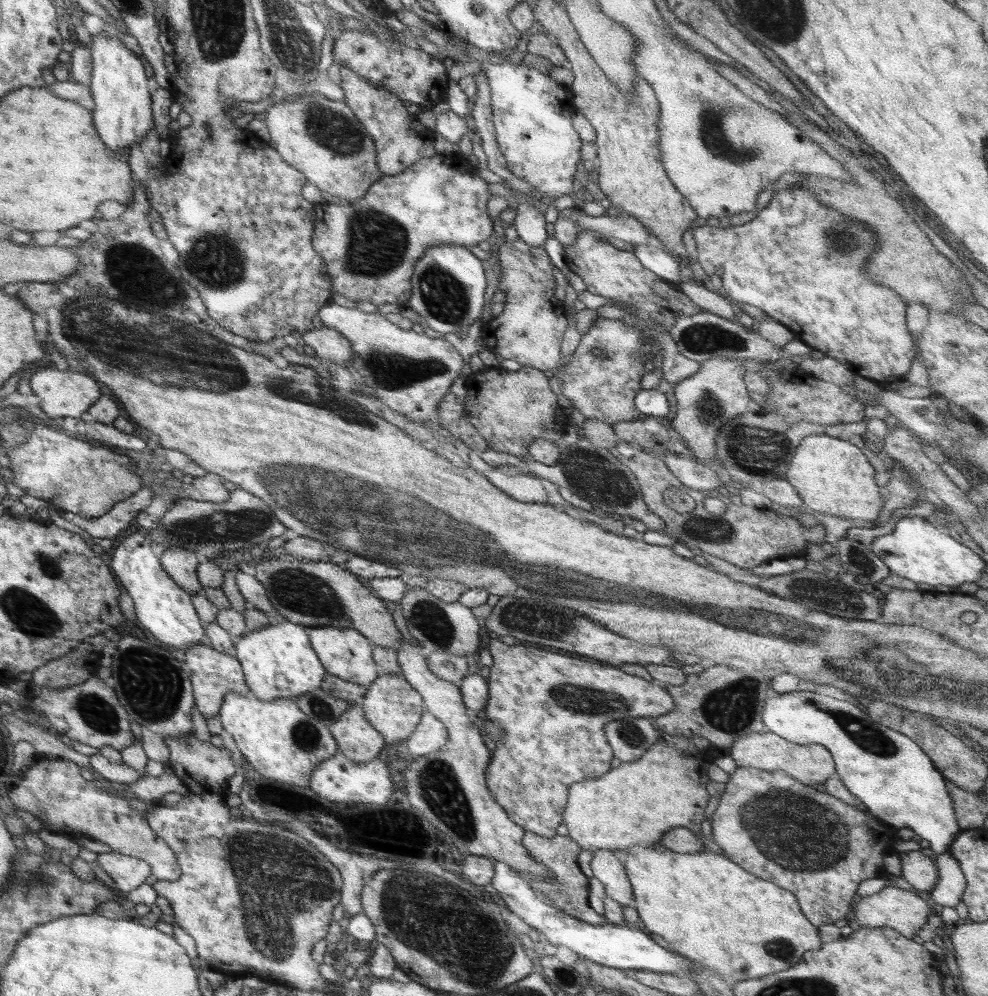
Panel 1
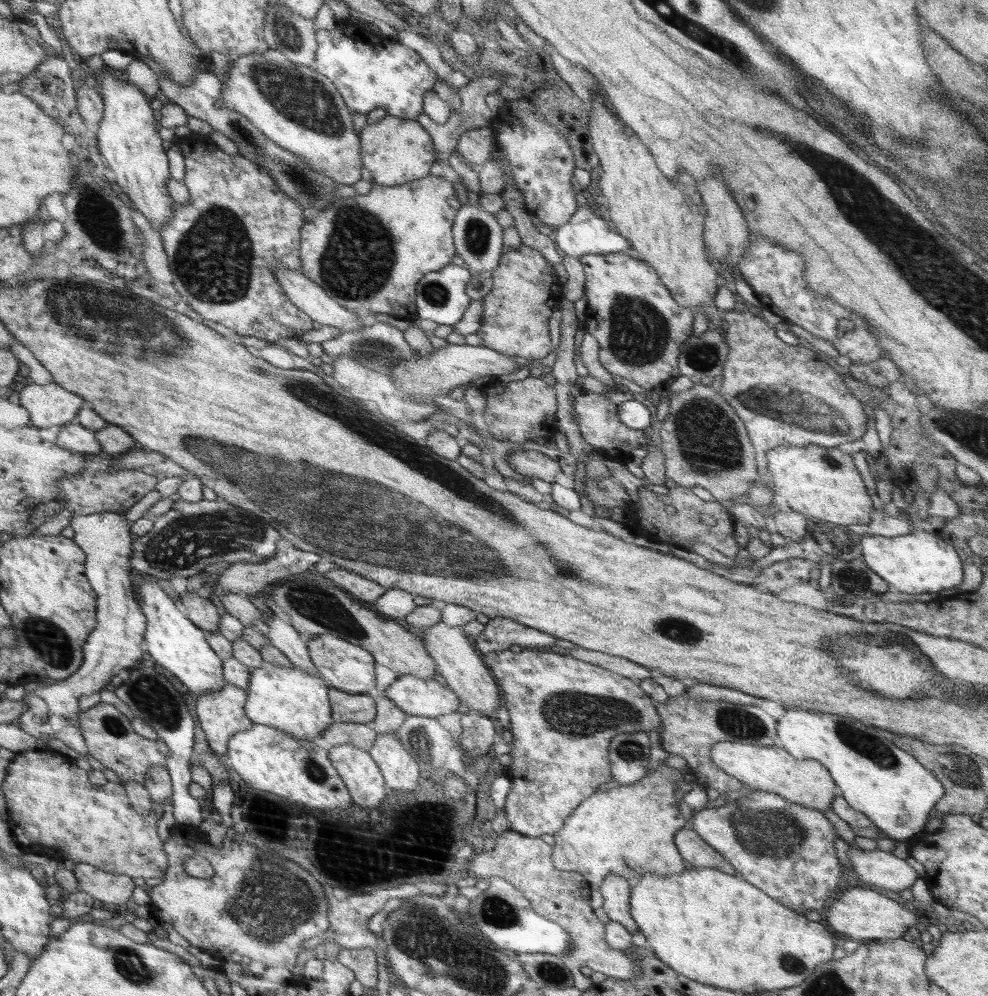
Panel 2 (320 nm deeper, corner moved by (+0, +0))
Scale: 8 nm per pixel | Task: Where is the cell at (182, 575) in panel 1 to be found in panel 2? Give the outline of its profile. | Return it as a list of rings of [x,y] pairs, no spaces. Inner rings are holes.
[[[187,591],[182,596],[178,595],[177,598],[188,612],[188,617],[205,632],[219,630],[220,611],[212,601]]]

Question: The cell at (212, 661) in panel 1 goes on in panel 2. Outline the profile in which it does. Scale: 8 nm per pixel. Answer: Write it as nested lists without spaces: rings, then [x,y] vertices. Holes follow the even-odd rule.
[[[226,682],[218,692],[203,692],[197,700],[196,712],[201,722],[211,751],[218,756],[225,756],[228,743],[237,732],[252,728],[253,722],[246,715],[247,691],[239,685]]]

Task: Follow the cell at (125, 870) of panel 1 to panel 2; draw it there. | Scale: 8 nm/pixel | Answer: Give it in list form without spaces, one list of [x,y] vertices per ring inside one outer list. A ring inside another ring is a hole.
[[[76,863],[71,870],[82,891],[103,903],[119,904],[132,899],[134,880],[125,874],[115,874],[95,865]]]

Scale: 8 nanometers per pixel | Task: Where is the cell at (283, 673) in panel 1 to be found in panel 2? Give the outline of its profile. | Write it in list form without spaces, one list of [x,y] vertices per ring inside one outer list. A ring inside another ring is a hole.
[[[263,662],[260,668],[253,668],[251,673],[246,715],[253,723],[279,728],[300,740],[318,739],[334,721],[328,698],[329,687],[329,683],[314,672]]]

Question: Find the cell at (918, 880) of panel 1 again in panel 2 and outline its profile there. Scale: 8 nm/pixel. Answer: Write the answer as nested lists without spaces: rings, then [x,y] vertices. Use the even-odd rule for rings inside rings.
[[[852,845],[848,850],[851,871],[862,881],[863,886],[880,887],[880,890],[900,892],[910,889],[919,879],[915,870],[892,854],[876,849],[866,851]]]

